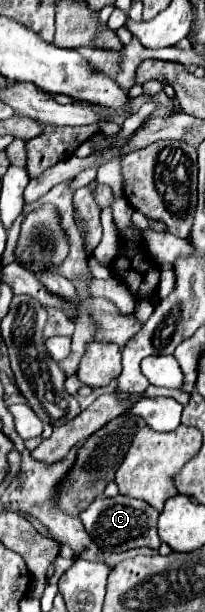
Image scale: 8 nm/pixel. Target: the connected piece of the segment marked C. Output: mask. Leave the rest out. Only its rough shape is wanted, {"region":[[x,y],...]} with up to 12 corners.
{"region":[[98,498],[80,514],[104,552],[160,548],[144,500]]}

